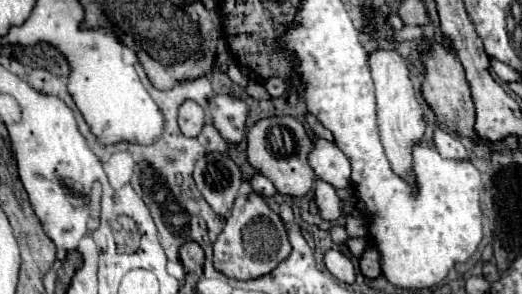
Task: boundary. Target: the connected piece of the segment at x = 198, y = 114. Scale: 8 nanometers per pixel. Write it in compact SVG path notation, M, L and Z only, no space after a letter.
M185 101L179 107L179 129L185 137L197 137L205 125L205 111L195 101Z

